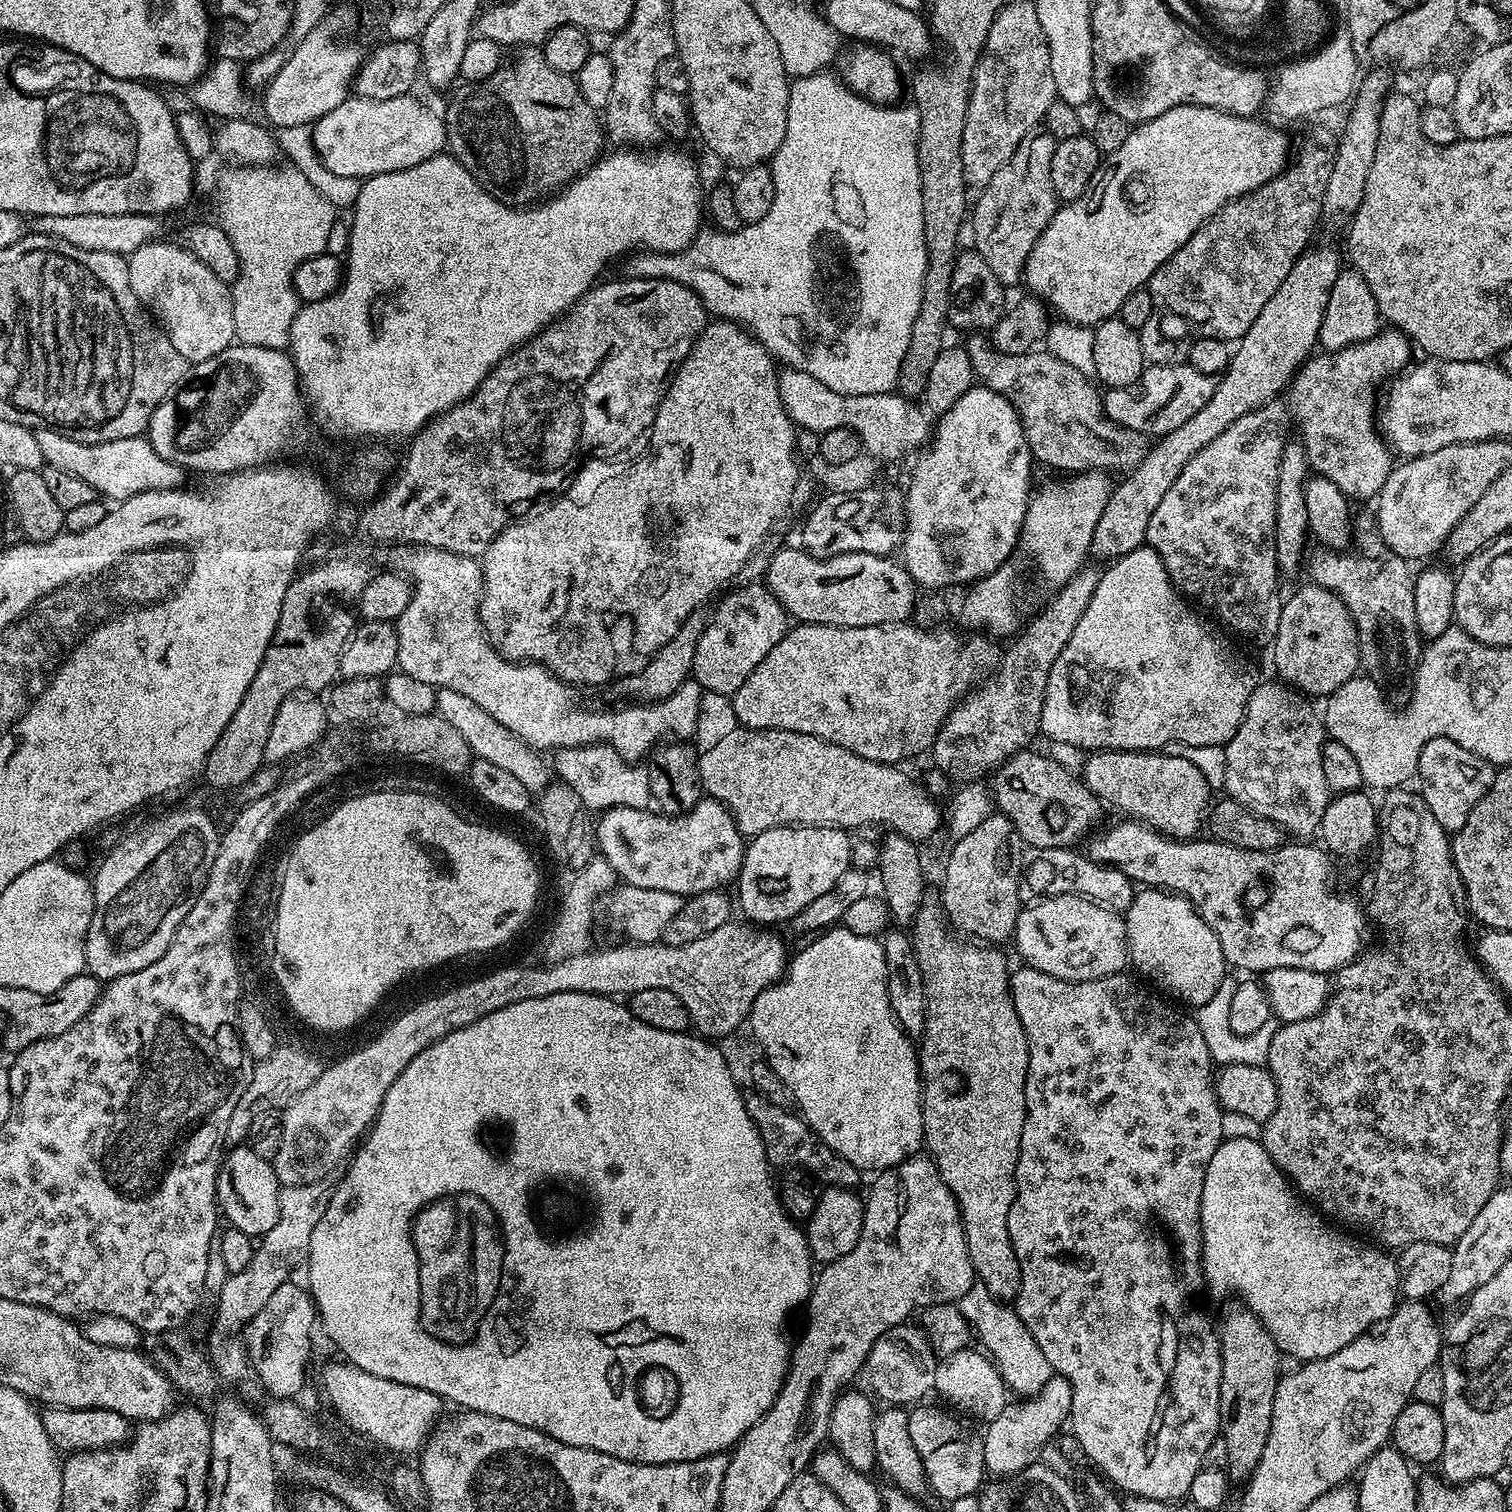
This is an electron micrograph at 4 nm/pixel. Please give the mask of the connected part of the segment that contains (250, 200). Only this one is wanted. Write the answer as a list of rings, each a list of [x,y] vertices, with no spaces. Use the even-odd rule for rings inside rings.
[[[241,165],[232,166],[232,169],[221,174],[216,180],[216,212],[220,228],[226,234],[226,238],[230,238],[230,242],[234,244],[234,254],[238,254],[238,262],[240,263],[240,273],[238,278],[233,280],[231,287],[231,296],[233,300],[233,334],[239,343],[246,346],[266,346],[267,348],[278,348],[281,350],[288,348],[288,339],[290,338],[290,326],[294,322],[294,318],[298,314],[298,310],[302,307],[302,302],[298,298],[298,294],[292,285],[294,278],[294,270],[298,270],[298,266],[302,266],[302,262],[306,262],[306,258],[314,258],[321,256],[327,246],[330,229],[336,223],[338,214],[332,204],[326,202],[326,198],[322,198],[322,194],[314,189],[314,186],[307,181],[306,176],[291,166],[285,168],[272,168],[271,165]]]

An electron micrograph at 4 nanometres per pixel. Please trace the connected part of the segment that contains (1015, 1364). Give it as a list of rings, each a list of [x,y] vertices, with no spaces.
[[[976,1281],[972,1284],[958,1305],[977,1341],[982,1342],[981,1347],[989,1354],[1013,1393],[1016,1391],[1020,1396],[1035,1395],[1054,1375],[1046,1356],[1038,1347],[1038,1342],[1035,1342],[1030,1330],[1018,1318],[1015,1309],[993,1296],[984,1283]]]

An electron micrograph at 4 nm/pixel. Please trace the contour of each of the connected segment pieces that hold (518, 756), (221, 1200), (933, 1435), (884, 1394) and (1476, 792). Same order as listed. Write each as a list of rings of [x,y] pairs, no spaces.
[[[442,688],[436,694],[435,711],[442,718],[446,718],[446,722],[450,722],[450,726],[454,726],[454,730],[458,730],[462,738],[466,738],[473,757],[486,762],[494,762],[494,766],[514,774],[514,778],[518,778],[518,782],[526,786],[529,794],[539,794],[548,787],[550,783],[549,761],[547,759],[544,761],[540,757],[543,755],[537,749],[531,748],[521,736],[516,736],[514,730],[502,726],[498,718],[490,718],[490,714],[486,714],[486,710],[478,706],[478,702],[466,698],[466,694],[458,694],[449,688]]]
[[[236,1146],[221,1159],[216,1202],[223,1219],[225,1216],[231,1227],[242,1230],[247,1236],[262,1238],[274,1230],[274,1222],[278,1222],[281,1187],[270,1160],[258,1158],[250,1146]]]
[[[924,1406],[913,1407],[908,1412],[908,1429],[912,1444],[922,1458],[929,1489],[933,1493],[937,1492],[945,1502],[976,1496],[985,1483],[984,1476],[986,1477],[984,1441],[981,1433],[971,1432],[963,1424],[964,1420],[951,1411],[948,1413],[940,1408],[920,1407]]]
[[[905,1322],[886,1330],[878,1342],[870,1350],[866,1361],[866,1376],[868,1372],[868,1384],[871,1395],[877,1401],[885,1400],[883,1403],[888,1406],[912,1406],[923,1398],[927,1392],[931,1393],[935,1386],[935,1372],[938,1359],[929,1347],[927,1339],[922,1335],[921,1329],[912,1322]]]
[[[1434,738],[1430,742],[1426,742],[1426,746],[1422,746],[1422,754],[1418,758],[1416,767],[1416,776],[1418,781],[1420,780],[1418,791],[1424,797],[1426,806],[1430,806],[1430,814],[1434,814],[1434,818],[1438,818],[1438,826],[1442,826],[1444,831],[1449,834],[1455,834],[1458,830],[1462,830],[1462,826],[1466,826],[1466,818],[1470,818],[1470,810],[1474,810],[1474,806],[1478,806],[1478,802],[1492,785],[1496,773],[1497,769],[1487,760],[1466,750],[1466,746],[1458,746],[1458,742],[1454,742],[1450,738]]]

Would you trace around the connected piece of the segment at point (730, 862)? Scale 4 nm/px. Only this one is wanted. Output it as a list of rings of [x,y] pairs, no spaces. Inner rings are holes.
[[[702,798],[698,803],[684,813],[683,816],[665,816],[656,810],[644,809],[630,809],[630,808],[610,808],[599,813],[598,819],[594,824],[594,835],[596,837],[596,848],[599,855],[605,860],[613,870],[615,870],[617,877],[625,885],[633,888],[645,888],[646,890],[666,890],[670,894],[678,894],[682,897],[697,896],[703,892],[714,892],[717,890],[727,889],[728,883],[735,881],[740,875],[740,867],[744,861],[744,850],[746,847],[746,837],[740,833],[738,826],[734,822],[734,818],[730,814],[730,810],[722,802],[711,798]]]

